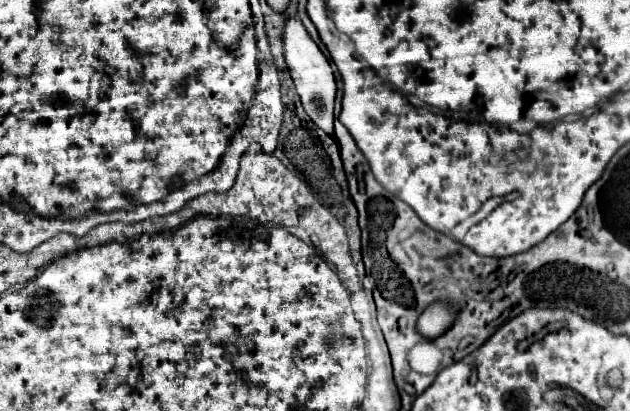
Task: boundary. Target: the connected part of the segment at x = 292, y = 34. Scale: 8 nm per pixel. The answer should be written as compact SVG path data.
M290 18L284 26L284 56L290 70L290 76L294 80L296 92L302 100L302 106L306 114L312 118L312 122L322 128L328 136L334 136L334 100L336 100L336 80L330 68L328 58L322 54L322 50L316 46L316 42L308 36L306 28L298 18Z

